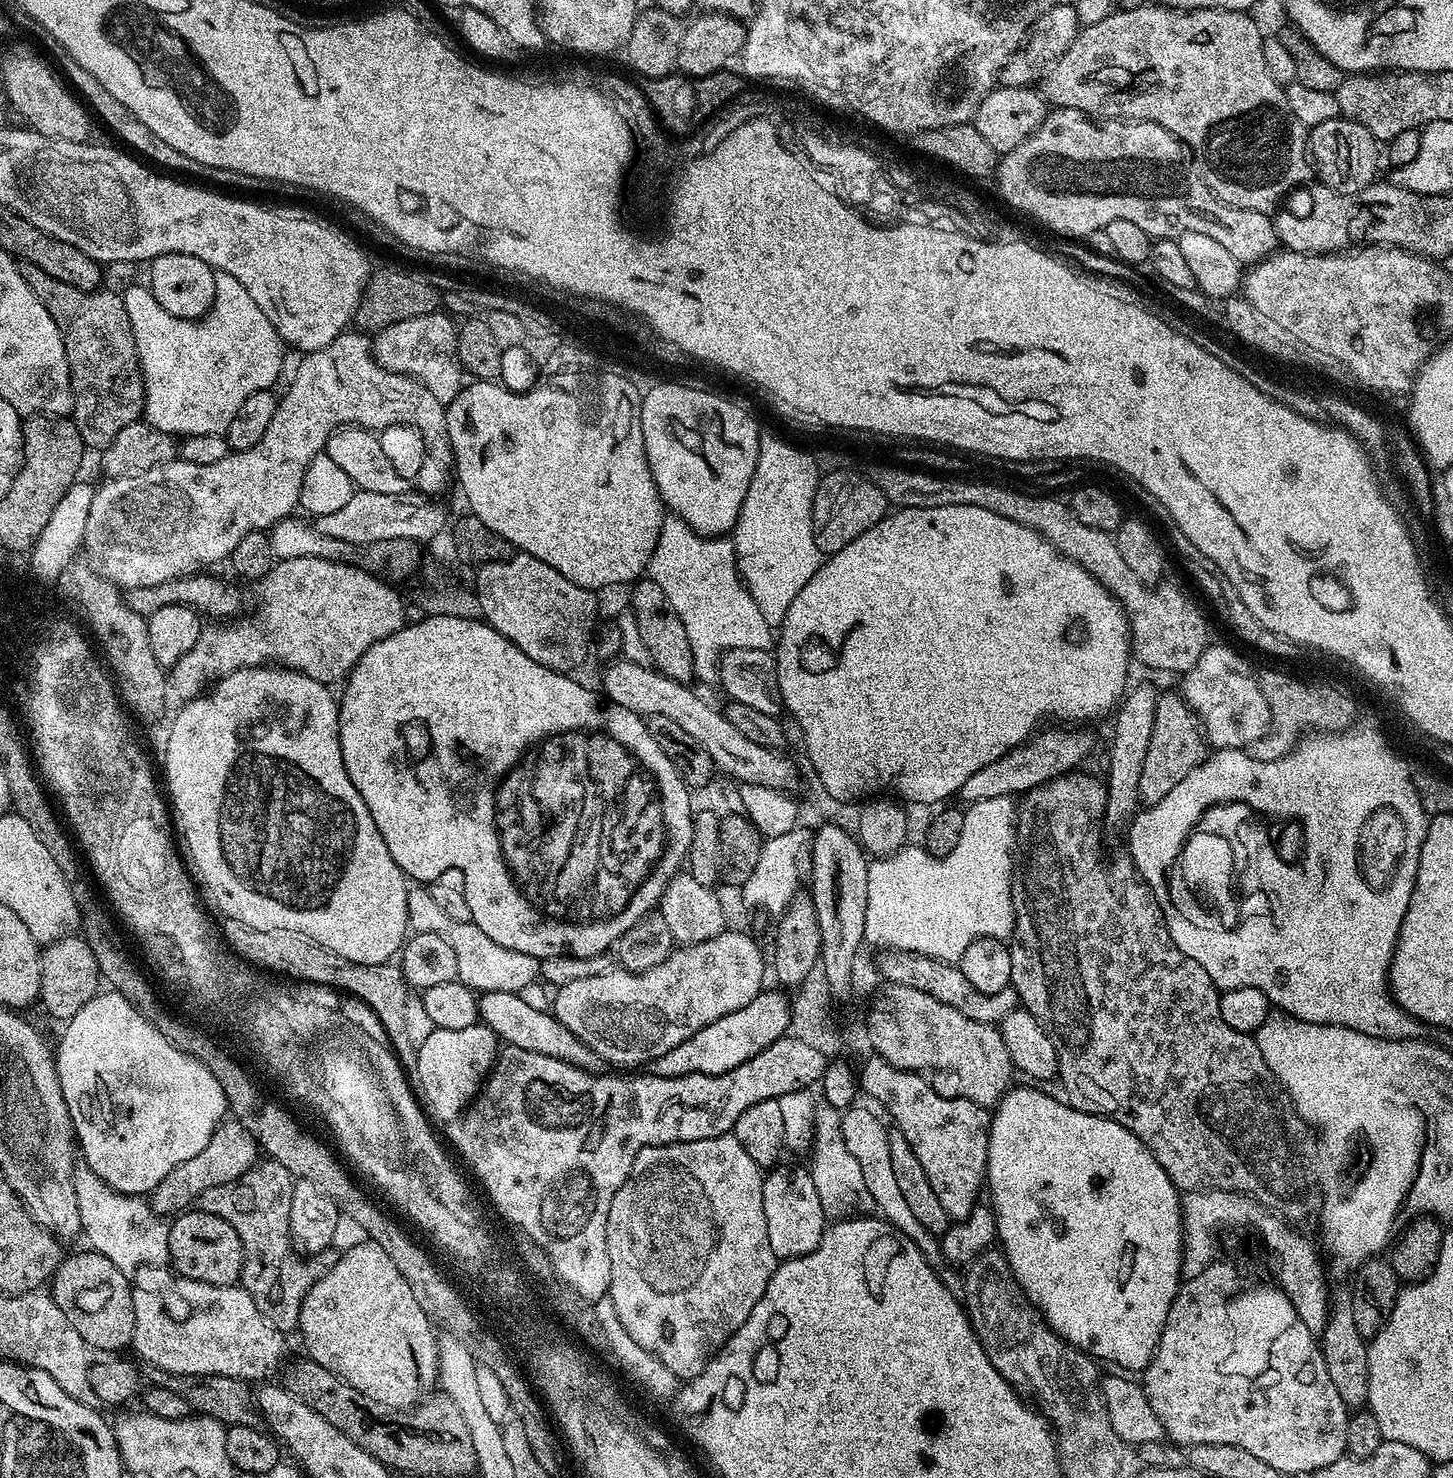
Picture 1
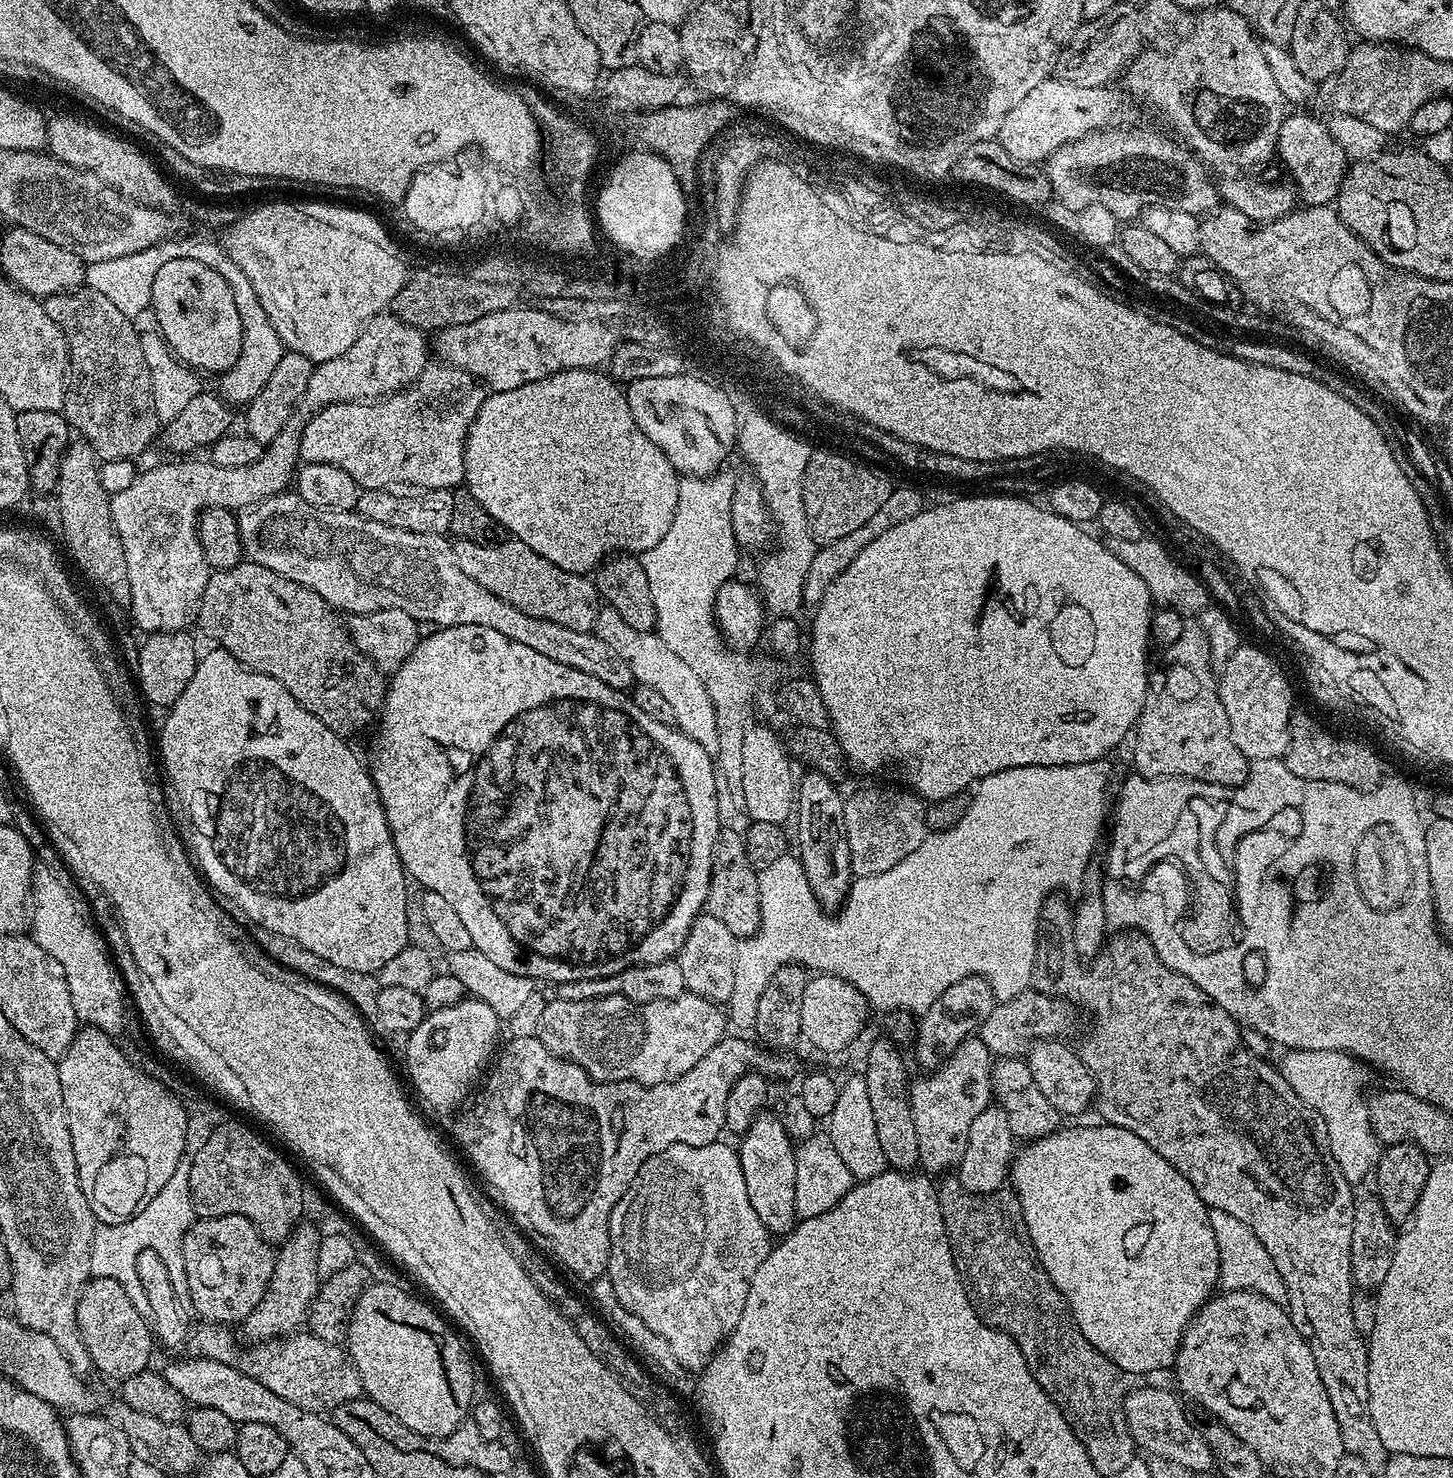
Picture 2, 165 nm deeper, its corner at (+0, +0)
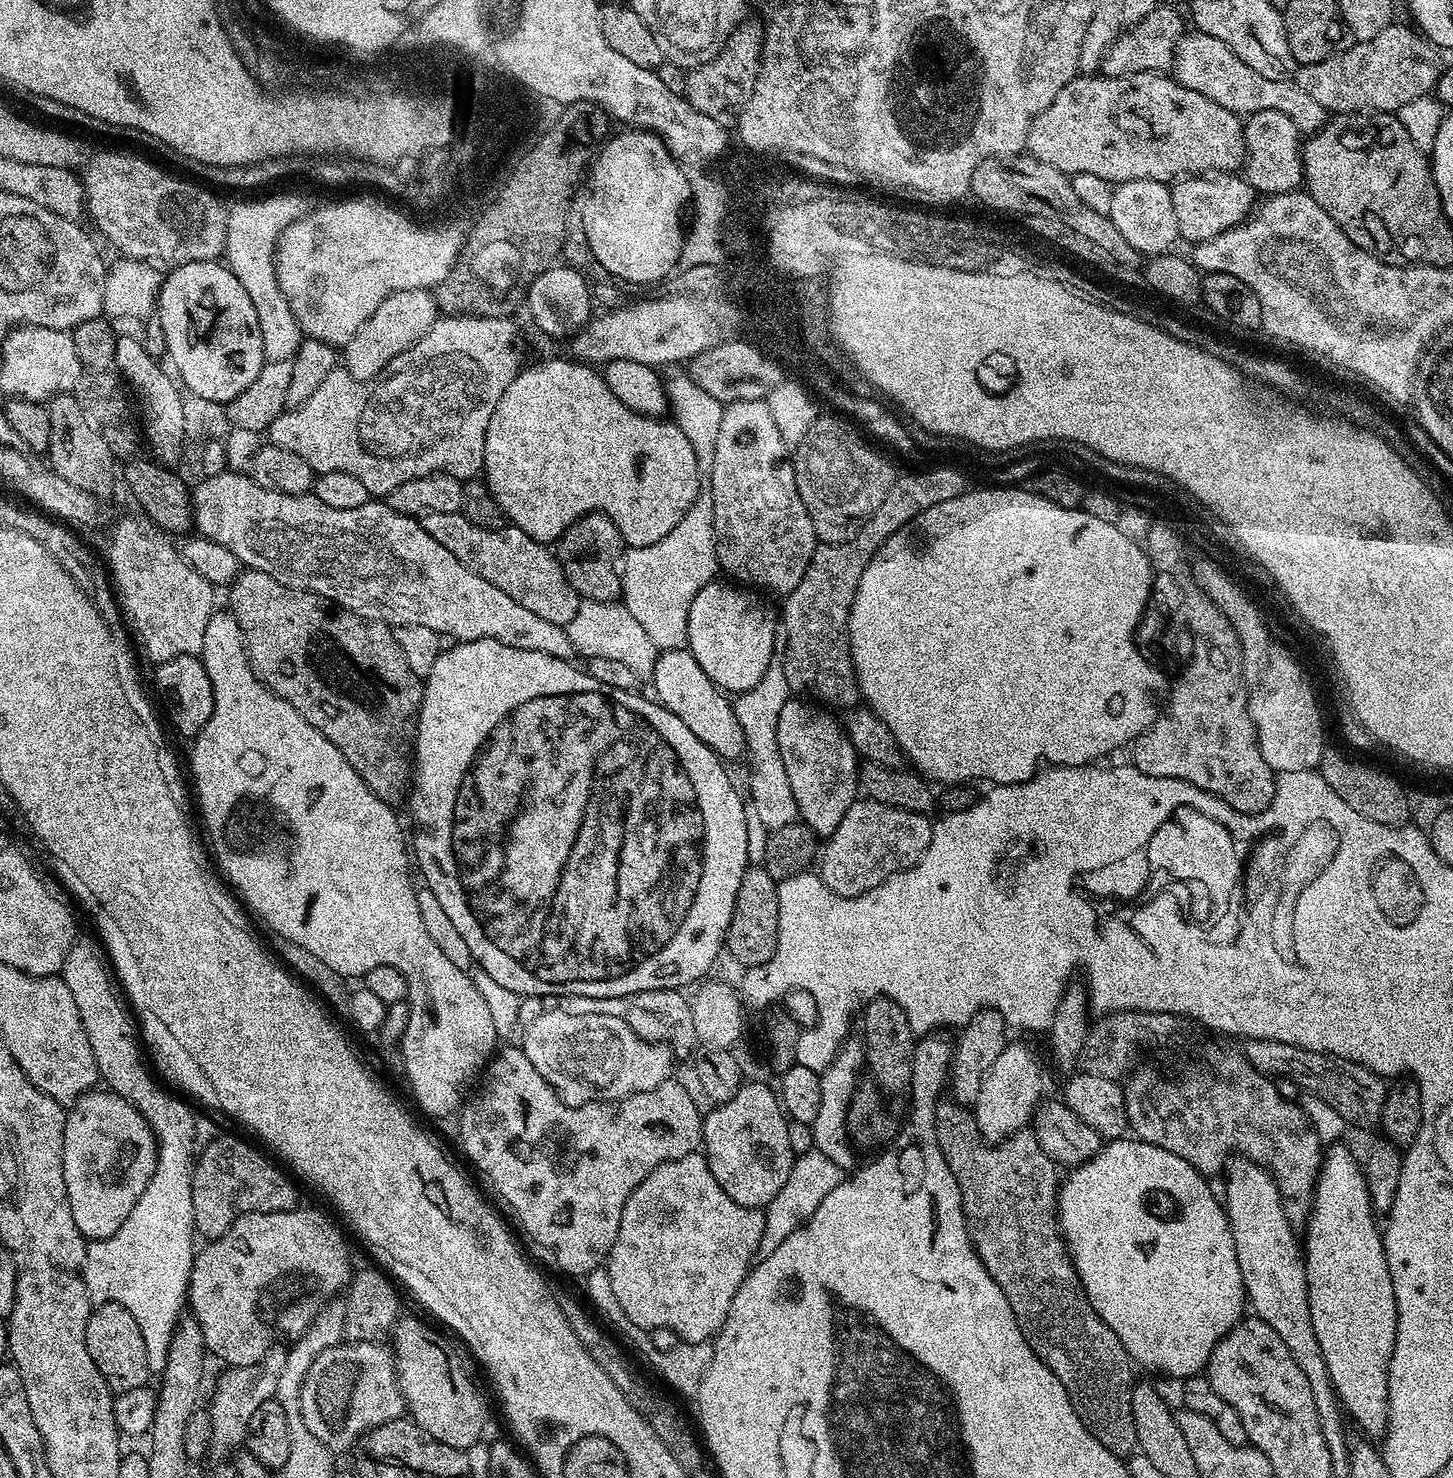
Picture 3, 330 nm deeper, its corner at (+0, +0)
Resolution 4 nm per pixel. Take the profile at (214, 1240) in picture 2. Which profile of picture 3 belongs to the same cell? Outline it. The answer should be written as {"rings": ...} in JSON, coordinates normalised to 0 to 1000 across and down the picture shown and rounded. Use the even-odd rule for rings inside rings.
{"rings":[[[204,816],[196,820],[169,820],[167,823],[164,823],[157,830],[156,835],[153,835],[149,839],[142,840],[140,843],[141,844],[138,847],[137,845],[134,848],[132,853],[132,861],[129,865],[129,882],[131,883],[131,890],[131,892],[136,894],[136,897],[139,900],[141,913],[145,917],[147,915],[150,919],[155,920],[155,924],[160,926],[173,924],[175,922],[180,919],[189,911],[189,907],[187,906],[190,904],[190,899],[193,899],[195,901],[199,901],[201,905],[206,905],[212,899],[213,894],[216,894],[216,892],[220,888],[221,885],[226,880],[232,879],[239,872],[244,863],[242,853],[240,850],[240,842],[237,840],[236,835],[222,821],[217,820],[215,817],[209,817],[209,816]]]}

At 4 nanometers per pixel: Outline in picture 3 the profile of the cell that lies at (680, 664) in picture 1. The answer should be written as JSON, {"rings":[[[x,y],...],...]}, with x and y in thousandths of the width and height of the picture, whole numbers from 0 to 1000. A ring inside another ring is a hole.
{"rings":[[[405,346],[400,352],[396,352],[388,359],[388,362],[381,368],[381,376],[390,388],[390,394],[392,394],[392,396],[399,403],[399,405],[408,406],[409,407],[420,407],[421,409],[425,408],[428,403],[427,386],[430,373],[431,369],[427,363],[425,356],[423,356],[421,350],[414,346]]]}

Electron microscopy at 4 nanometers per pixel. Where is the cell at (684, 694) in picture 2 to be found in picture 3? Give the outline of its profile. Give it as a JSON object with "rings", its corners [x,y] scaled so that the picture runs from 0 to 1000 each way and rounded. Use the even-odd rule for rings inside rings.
{"rings":[[[400,406],[398,410],[398,415],[392,418],[390,423],[390,427],[394,439],[404,445],[411,444],[412,445],[423,445],[423,448],[428,448],[436,453],[442,459],[448,458],[453,439],[450,434],[447,434],[447,431],[445,430],[445,426],[442,426],[442,423],[436,419],[436,415],[431,413],[429,407],[421,409],[420,407],[409,407],[408,406]]]}

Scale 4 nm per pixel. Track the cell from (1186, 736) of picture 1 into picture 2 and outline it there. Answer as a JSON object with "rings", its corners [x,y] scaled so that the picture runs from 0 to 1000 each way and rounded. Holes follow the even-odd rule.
{"rings":[[[818,421],[818,423],[812,428],[812,431],[807,434],[804,438],[804,442],[801,444],[802,452],[799,455],[794,454],[790,459],[790,466],[789,467],[789,475],[786,478],[786,483],[782,486],[780,493],[780,500],[779,503],[779,514],[782,516],[781,522],[789,526],[790,528],[803,528],[805,526],[814,526],[816,528],[826,528],[828,530],[838,530],[842,533],[854,533],[859,528],[859,521],[860,516],[855,510],[855,507],[852,507],[852,505],[849,505],[849,499],[847,497],[847,486],[844,486],[844,478],[841,478],[841,472],[840,472],[840,466],[838,465],[838,458],[834,457],[836,450],[833,442],[833,437],[831,436],[831,430],[829,428],[829,424],[825,421]]]}

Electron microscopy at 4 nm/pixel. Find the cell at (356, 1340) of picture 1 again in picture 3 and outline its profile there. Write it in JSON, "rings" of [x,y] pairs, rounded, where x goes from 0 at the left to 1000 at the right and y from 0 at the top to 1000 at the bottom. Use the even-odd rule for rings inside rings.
{"rings":[[[280,890],[271,899],[273,930],[275,935],[275,942],[278,944],[278,949],[280,951],[280,957],[291,969],[307,978],[321,981],[331,976],[332,972],[330,971],[333,969],[336,953],[333,951],[333,945],[330,938],[319,926],[319,919],[305,904],[305,901],[299,901],[290,894]]]}

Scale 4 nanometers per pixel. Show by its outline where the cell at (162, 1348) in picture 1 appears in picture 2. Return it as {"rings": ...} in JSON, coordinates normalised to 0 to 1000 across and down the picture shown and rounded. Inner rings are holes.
{"rings":[[[149,897],[143,901],[146,901],[138,904],[137,917],[140,919],[162,924],[169,930],[180,935],[183,940],[189,940],[191,946],[197,946],[197,949],[202,949],[202,951],[208,954],[223,957],[238,949],[248,947],[248,930],[242,917],[234,909],[225,909],[214,903],[201,903],[192,908],[173,911],[171,915],[165,917],[165,912],[158,898]]]}

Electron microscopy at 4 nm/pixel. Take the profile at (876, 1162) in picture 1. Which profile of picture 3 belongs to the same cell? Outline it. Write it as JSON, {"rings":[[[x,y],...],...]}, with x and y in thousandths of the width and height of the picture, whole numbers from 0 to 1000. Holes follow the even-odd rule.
{"rings":[[[582,705],[575,711],[574,719],[571,719],[570,723],[566,723],[564,729],[566,735],[566,748],[563,748],[563,756],[559,760],[560,773],[561,779],[568,781],[571,786],[577,786],[577,789],[582,792],[586,792],[590,790],[590,780],[584,767],[584,749],[586,742],[589,739],[591,729],[589,725],[595,722],[595,710],[591,706]]]}

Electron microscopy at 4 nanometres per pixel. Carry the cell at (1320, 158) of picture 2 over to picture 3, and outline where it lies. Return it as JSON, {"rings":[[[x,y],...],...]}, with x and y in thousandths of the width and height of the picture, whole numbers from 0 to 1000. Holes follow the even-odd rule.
{"rings":[[[880,74],[861,76],[856,84],[856,95],[859,105],[855,119],[865,131],[871,133],[879,133],[883,130],[891,130],[898,124],[895,108],[896,95],[891,83],[885,80],[885,77],[880,77]]]}

